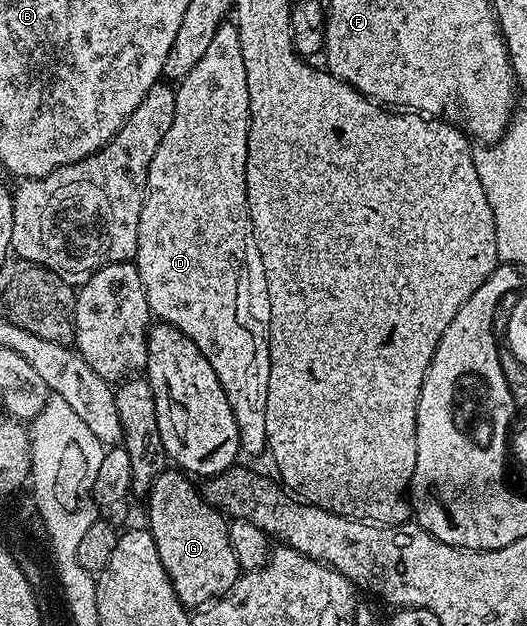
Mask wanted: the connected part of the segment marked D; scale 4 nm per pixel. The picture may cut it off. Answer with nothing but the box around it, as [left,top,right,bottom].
[133,23,269,454]

